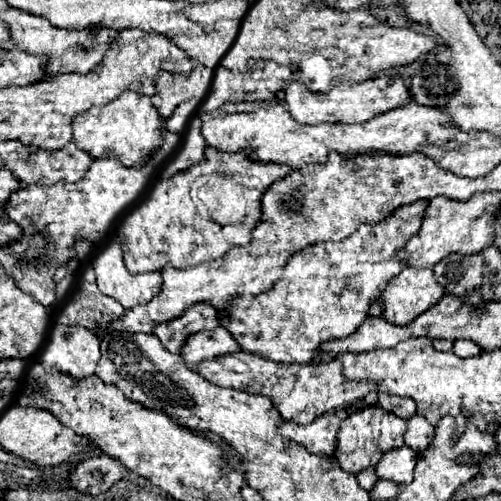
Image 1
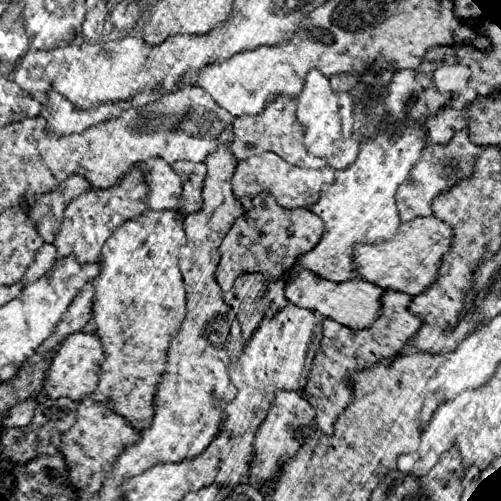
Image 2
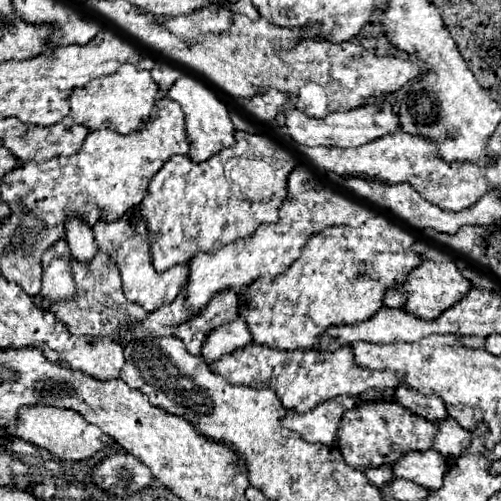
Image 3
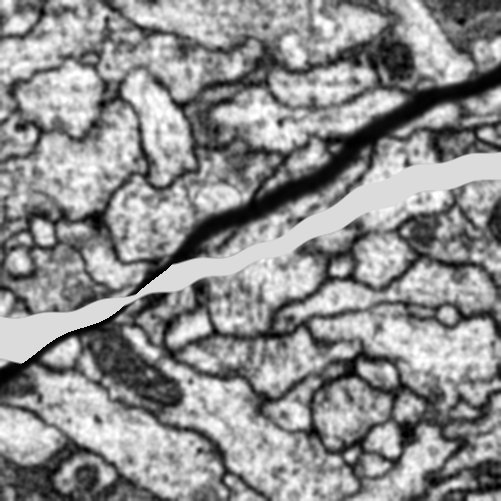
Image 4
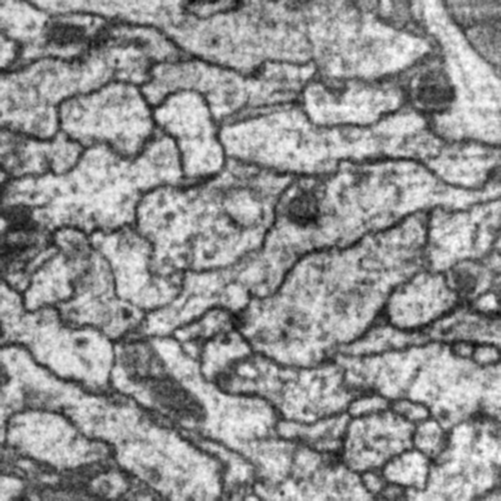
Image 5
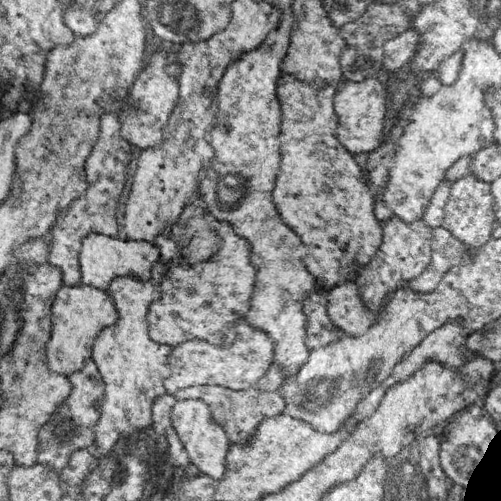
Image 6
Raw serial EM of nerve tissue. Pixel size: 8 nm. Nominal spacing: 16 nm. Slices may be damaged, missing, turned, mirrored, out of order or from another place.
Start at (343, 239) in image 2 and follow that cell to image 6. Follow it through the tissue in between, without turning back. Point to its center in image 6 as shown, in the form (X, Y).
(133, 365)

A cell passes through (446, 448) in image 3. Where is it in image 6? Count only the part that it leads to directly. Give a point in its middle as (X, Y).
(489, 164)

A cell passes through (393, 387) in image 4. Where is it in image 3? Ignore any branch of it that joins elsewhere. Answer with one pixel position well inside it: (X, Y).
(428, 407)

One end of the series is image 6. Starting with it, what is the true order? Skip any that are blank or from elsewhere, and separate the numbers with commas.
6, 2, 5, 1, 3, 4

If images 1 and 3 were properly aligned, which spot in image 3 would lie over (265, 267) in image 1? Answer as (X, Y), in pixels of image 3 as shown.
(286, 246)

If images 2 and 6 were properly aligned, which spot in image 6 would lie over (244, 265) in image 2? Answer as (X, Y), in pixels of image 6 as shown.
(215, 266)

